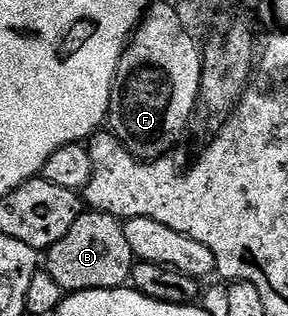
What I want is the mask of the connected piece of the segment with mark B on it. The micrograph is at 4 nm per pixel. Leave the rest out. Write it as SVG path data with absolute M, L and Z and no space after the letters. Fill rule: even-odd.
M82 212L74 220L70 232L49 246L46 269L65 292L78 290L118 290L132 277L134 255L122 236L121 219L109 214Z

